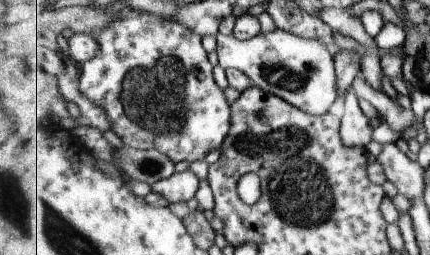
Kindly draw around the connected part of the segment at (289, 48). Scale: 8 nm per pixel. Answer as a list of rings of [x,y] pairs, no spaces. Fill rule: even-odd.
[[[277,28],[274,32],[260,33],[247,41],[238,40],[233,34],[218,33],[215,45],[218,64],[225,69],[242,70],[246,76],[250,76],[253,85],[260,86],[268,94],[279,96],[308,114],[326,114],[340,96],[335,55],[318,40],[304,40]]]

